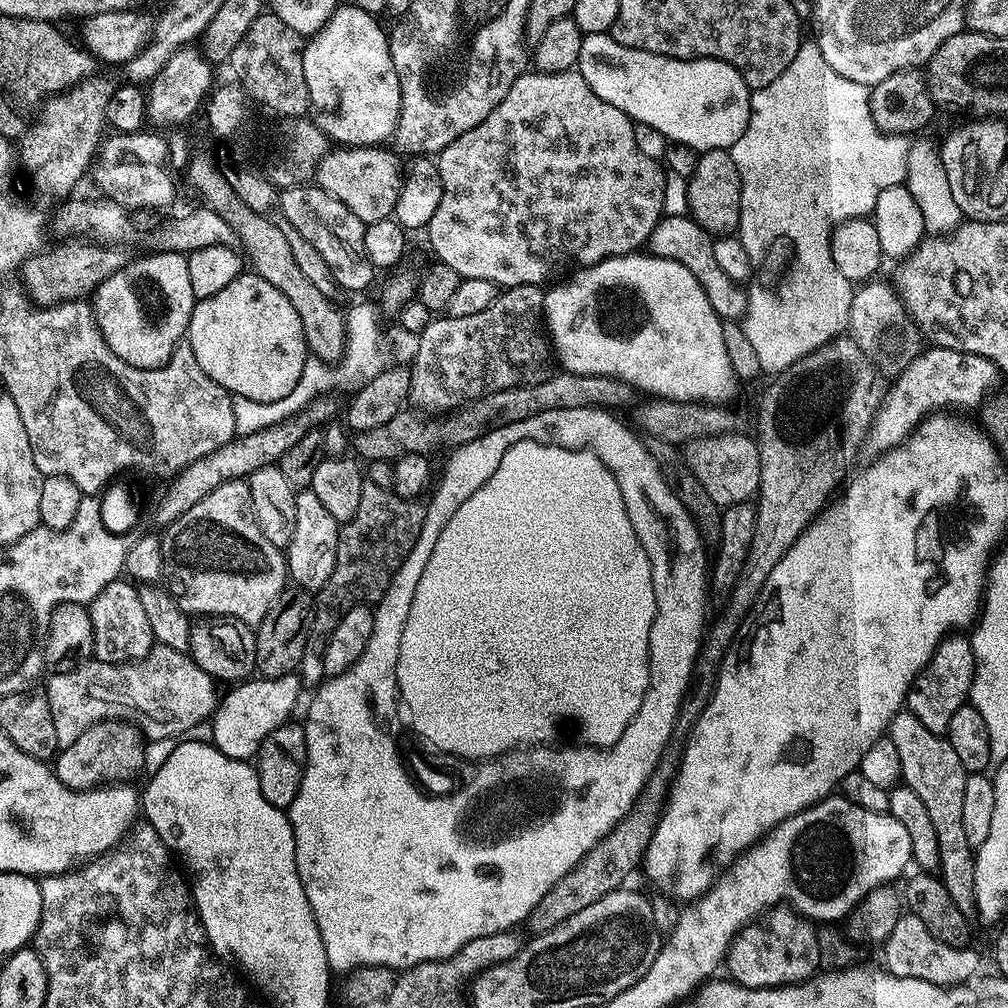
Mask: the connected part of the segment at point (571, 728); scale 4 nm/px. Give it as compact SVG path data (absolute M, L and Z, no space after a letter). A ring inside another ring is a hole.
M515 444L502 457L498 470L494 471L484 484L481 484L458 510L454 510L454 518L446 522L442 534L438 534L438 542L434 542L434 550L430 554L430 562L426 562L426 570L422 570L422 578L418 578L418 590L414 590L414 603L410 605L410 615L406 617L406 630L402 630L402 650L398 650L398 666L396 667L396 691L402 699L408 700L408 708L412 708L412 716L416 716L416 728L428 736L432 743L439 744L448 752L460 752L460 756L490 756L492 752L501 755L507 747L515 748L531 742L552 742L556 732L560 736L577 736L584 746L608 748L618 738L622 738L622 730L630 726L634 714L638 714L638 706L642 706L642 698L648 689L648 643L650 642L650 626L656 617L656 599L654 598L654 578L650 558L638 542L638 534L634 534L634 526L630 526L630 514L626 514L626 502L622 498L622 490L616 492L618 482L612 484L614 474L594 454L583 456L579 453L557 452L555 449L539 448L535 444Z

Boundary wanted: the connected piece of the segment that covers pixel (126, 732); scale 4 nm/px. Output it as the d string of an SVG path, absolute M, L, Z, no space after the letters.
M109 718L91 724L70 746L59 749L54 760L54 771L57 778L67 788L87 790L101 786L115 786L131 781L131 776L144 772L145 737L141 729L136 728L124 718Z

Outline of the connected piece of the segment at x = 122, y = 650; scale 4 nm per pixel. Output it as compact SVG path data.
M117 578L92 599L87 609L92 623L92 656L95 659L107 664L127 664L142 659L154 647L150 621L142 610L135 583Z

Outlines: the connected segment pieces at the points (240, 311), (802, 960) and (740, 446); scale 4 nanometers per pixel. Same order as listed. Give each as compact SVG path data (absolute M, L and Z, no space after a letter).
M242 274L230 282L218 294L197 299L186 343L194 350L194 358L198 358L198 366L218 382L233 396L254 398L254 402L274 402L278 398L286 398L294 386L298 386L298 378L302 378L302 366L310 355L308 344L302 334L302 321L298 318L298 310L290 304L290 298L282 294L270 282L255 274Z
M791 906L769 908L763 916L747 924L728 948L726 972L737 984L747 988L778 988L781 984L799 984L801 980L809 980L817 975L820 968L817 925L807 916L801 916Z
M736 430L733 436L720 439L697 440L687 447L688 458L696 478L713 498L720 509L735 504L747 504L760 491L760 451L751 435L744 436L743 431Z

